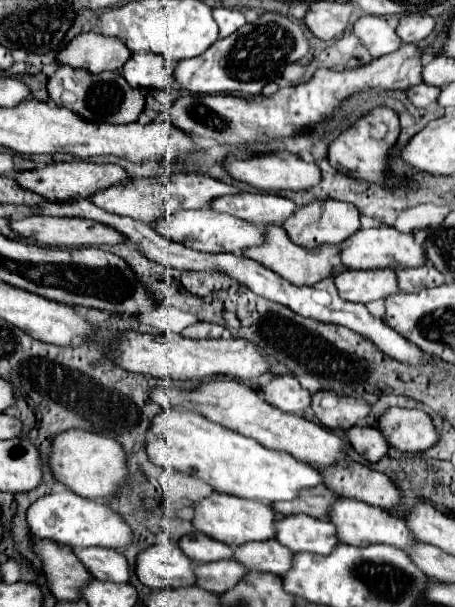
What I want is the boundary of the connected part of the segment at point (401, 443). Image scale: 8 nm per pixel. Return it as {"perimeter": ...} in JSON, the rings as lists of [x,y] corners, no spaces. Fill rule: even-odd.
{"perimeter":[[[390,408],[378,418],[378,428],[388,444],[402,452],[424,452],[438,442],[438,432],[422,410]]]}

